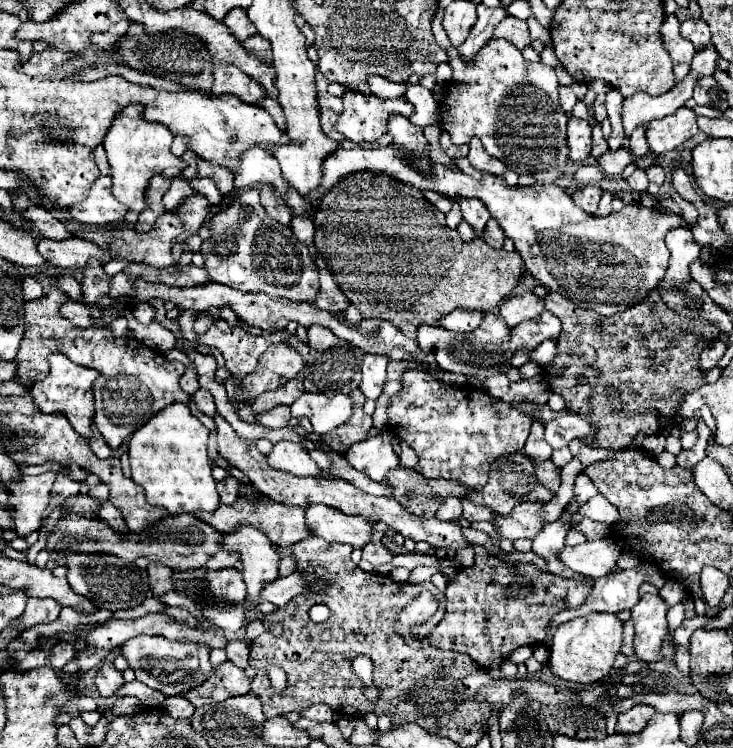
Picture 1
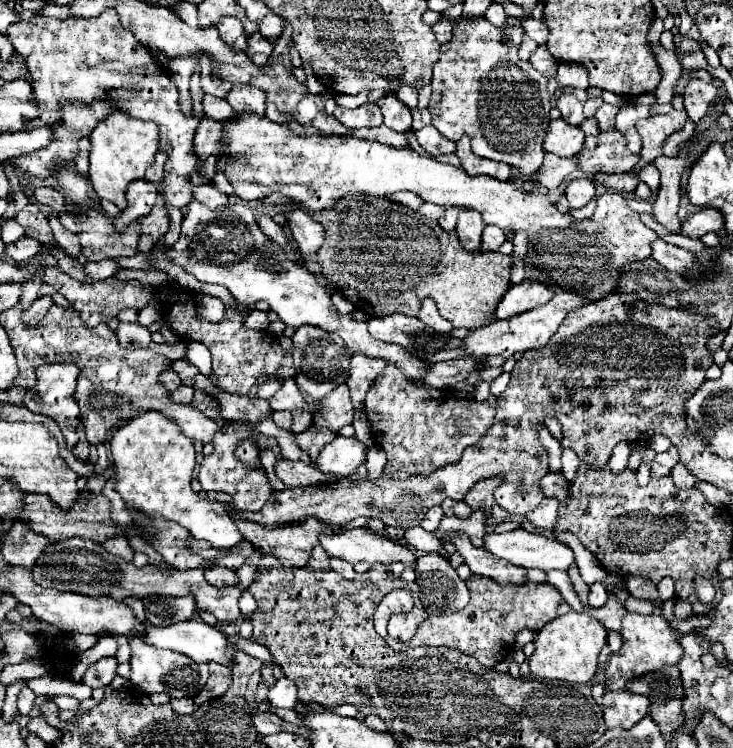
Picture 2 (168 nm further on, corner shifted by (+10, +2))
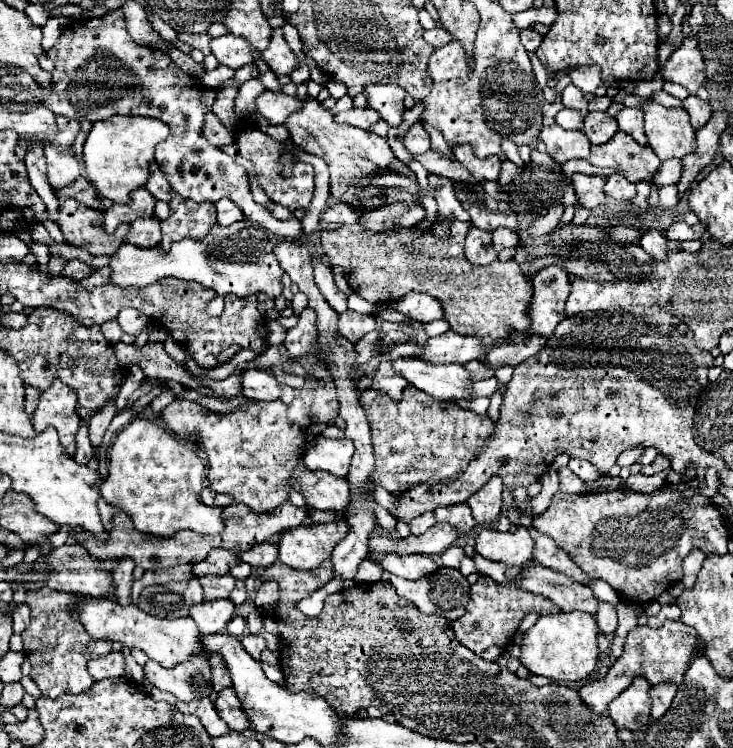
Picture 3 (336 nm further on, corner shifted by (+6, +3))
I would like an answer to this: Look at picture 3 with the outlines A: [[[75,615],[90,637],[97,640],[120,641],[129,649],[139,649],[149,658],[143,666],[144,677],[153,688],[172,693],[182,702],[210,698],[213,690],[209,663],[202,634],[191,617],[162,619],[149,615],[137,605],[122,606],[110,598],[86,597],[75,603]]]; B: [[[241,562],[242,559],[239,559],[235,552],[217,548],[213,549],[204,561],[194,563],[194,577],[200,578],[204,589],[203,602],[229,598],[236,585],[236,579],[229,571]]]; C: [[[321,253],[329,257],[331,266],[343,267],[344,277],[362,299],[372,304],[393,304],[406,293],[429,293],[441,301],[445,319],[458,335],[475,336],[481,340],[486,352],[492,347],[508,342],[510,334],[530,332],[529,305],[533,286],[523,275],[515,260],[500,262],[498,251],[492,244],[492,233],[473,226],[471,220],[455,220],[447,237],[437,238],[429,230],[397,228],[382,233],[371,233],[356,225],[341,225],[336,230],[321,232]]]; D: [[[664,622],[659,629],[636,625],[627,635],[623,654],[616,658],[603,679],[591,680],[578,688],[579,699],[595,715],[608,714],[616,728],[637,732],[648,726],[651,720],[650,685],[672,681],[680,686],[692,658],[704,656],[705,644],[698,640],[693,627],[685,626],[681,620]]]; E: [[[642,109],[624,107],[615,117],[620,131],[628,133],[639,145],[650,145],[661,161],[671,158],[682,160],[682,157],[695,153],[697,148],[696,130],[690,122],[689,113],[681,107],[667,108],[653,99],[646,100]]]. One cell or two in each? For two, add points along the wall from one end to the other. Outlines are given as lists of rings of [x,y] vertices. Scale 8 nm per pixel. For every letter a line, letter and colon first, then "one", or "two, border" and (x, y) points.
A: two, border (149, 659), (151, 658), (166, 667), (185, 661), (194, 655), (207, 660)
B: two, border (228, 574), (206, 574), (199, 577)
C: two, border (472, 225), (467, 231), (463, 242), (464, 256), (476, 265), (488, 265), (496, 260)
D: two, border (650, 684), (642, 676), (638, 676), (607, 706), (608, 713)
E: two, border (642, 109), (643, 129), (648, 144)

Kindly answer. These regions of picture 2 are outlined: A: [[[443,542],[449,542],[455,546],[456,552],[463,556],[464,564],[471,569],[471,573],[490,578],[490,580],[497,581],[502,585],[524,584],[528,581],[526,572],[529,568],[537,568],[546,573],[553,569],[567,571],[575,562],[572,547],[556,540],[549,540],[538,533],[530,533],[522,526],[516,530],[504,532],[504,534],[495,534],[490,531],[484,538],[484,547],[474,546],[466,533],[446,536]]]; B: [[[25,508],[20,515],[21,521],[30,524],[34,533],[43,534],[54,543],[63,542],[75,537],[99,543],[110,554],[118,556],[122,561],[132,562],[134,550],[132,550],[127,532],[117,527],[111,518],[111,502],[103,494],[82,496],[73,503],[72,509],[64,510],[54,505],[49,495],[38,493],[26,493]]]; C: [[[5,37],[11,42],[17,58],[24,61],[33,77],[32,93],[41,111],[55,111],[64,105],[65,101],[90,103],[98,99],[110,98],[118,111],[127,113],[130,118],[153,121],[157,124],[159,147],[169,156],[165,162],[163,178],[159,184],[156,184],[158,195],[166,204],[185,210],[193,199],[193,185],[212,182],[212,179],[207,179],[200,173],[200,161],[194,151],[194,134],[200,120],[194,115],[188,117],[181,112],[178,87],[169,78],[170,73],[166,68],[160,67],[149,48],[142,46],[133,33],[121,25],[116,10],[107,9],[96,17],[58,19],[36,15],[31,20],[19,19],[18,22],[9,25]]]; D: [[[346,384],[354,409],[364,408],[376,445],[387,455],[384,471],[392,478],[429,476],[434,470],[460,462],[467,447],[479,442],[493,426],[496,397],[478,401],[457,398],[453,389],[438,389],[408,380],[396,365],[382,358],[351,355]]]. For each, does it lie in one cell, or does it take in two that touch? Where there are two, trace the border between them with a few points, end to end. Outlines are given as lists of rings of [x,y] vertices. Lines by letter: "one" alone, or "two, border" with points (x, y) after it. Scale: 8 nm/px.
A: two, border (484, 546), (494, 556), (508, 560), (526, 569)
B: two, border (127, 537), (121, 534), (114, 534), (101, 546)
C: one
D: two, border (387, 362), (382, 373), (372, 382), (365, 393), (363, 407)

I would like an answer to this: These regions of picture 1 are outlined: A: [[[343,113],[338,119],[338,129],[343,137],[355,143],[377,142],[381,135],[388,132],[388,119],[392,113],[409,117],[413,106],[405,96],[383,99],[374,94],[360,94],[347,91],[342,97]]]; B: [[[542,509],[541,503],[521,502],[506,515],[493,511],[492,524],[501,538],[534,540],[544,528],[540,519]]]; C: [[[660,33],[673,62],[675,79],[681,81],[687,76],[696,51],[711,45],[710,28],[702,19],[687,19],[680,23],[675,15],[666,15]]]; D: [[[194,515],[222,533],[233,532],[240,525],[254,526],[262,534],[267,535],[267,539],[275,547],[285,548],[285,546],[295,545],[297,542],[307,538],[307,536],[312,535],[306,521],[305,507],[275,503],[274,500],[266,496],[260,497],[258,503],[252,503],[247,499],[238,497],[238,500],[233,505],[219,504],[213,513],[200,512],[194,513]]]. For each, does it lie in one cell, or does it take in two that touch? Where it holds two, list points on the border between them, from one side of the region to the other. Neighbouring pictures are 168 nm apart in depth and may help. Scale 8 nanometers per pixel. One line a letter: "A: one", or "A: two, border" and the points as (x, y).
A: one
B: one
C: two, border (680, 23), (680, 34), (685, 39), (688, 39), (696, 50)
D: one

